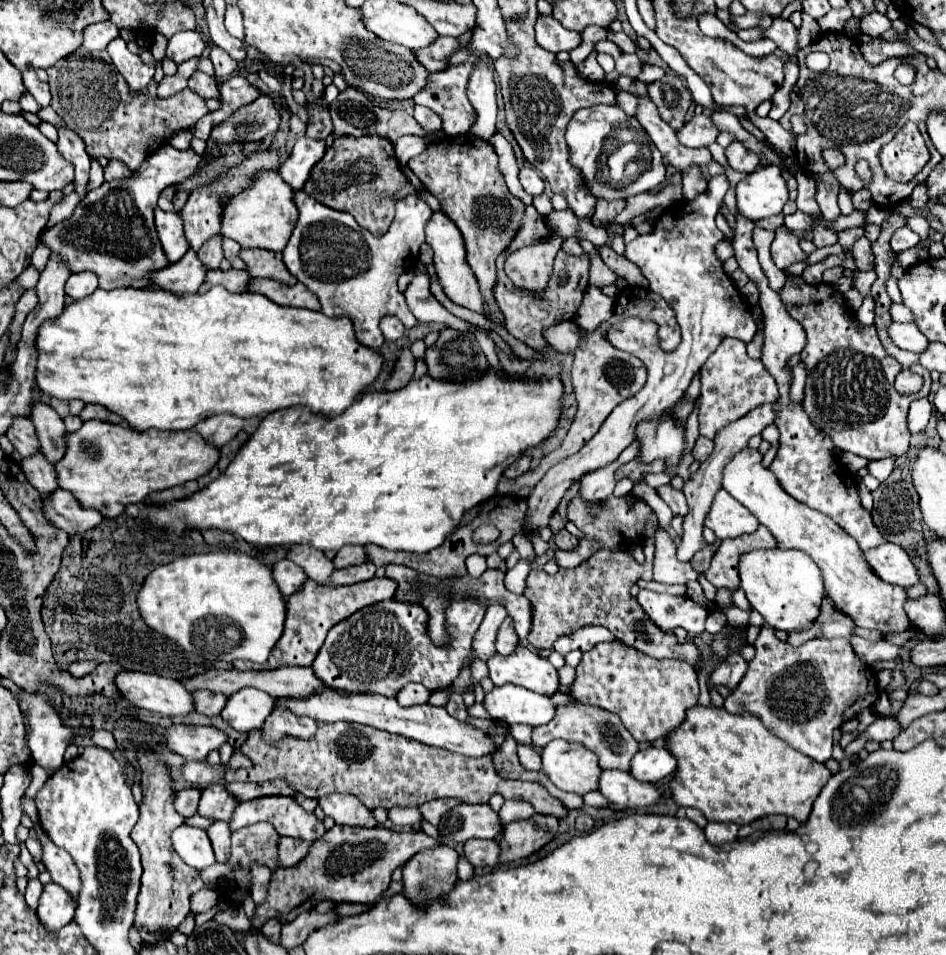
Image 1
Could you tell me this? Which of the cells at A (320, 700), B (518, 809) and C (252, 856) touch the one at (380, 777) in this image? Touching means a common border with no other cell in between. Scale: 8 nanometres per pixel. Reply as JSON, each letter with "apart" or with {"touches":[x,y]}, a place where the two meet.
{"A":{"touches":[386,730]},"B":{"touches":[523,800]},"C":"apart"}

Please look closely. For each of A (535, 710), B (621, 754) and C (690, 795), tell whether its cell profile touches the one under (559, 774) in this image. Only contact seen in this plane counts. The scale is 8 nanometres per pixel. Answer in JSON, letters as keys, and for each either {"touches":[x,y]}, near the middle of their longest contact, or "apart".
{"A":"apart","B":{"touches":[577,743]},"C":"apart"}

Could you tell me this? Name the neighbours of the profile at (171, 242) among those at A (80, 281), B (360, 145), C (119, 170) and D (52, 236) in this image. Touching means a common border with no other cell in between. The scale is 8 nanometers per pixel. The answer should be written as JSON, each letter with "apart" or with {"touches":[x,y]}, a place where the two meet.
{"A":"apart","B":"apart","C":"apart","D":{"touches":[157,237]}}

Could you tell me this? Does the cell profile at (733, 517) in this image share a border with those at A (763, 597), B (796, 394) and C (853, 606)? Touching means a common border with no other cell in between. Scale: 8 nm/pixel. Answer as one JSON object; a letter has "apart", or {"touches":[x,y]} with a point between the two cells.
{"A":"apart","B":"apart","C":{"touches":[742,504]}}

